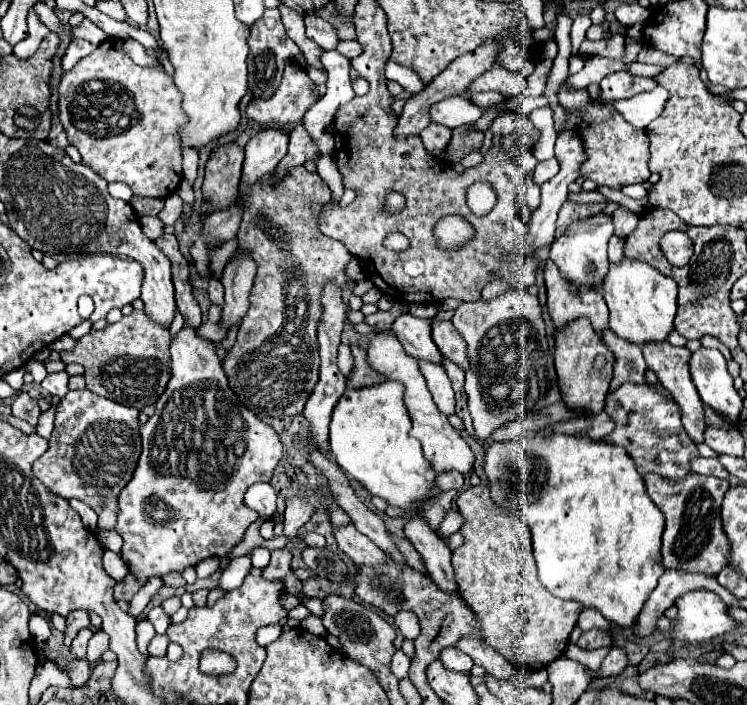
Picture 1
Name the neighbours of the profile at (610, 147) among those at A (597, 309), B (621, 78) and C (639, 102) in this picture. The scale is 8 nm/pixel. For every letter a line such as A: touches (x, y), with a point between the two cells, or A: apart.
A: apart
B: touches (602, 102)
C: touches (624, 117)

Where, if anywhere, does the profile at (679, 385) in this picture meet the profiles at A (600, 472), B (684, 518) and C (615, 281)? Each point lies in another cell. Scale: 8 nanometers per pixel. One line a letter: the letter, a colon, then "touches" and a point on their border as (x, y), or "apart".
A: apart
B: apart
C: touches (652, 342)

